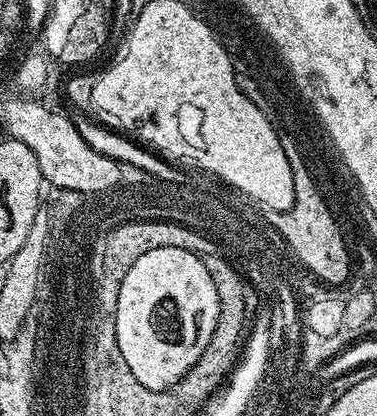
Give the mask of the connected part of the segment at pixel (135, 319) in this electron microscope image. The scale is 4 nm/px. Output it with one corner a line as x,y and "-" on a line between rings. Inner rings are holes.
182,247
149,249
133,261
117,300
117,344
130,371
155,393
168,390
197,365
213,329
219,298
213,277
199,256

